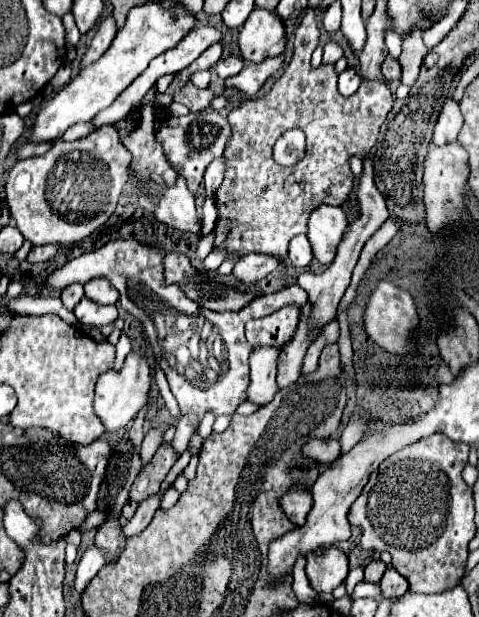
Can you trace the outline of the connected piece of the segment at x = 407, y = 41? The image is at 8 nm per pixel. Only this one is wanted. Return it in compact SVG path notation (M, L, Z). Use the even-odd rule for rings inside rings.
M415 25L409 33L403 35L403 53L399 57L401 69L403 69L403 77L401 83L405 85L413 85L417 75L419 75L419 67L423 57L427 55L427 47L421 41L421 27Z

